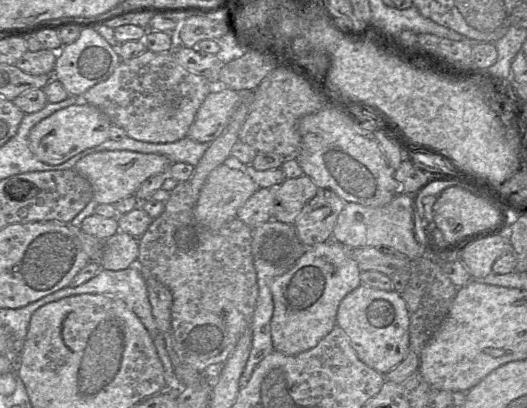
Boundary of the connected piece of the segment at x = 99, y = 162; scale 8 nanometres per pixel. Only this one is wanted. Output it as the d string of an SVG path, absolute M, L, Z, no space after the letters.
M104 150L81 158L74 169L88 179L93 198L98 204L114 204L130 195L135 195L141 183L157 173L167 173L171 161L162 154L140 153L128 150Z

